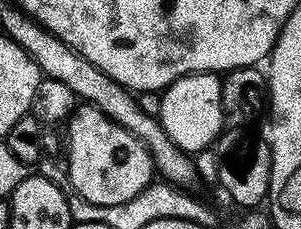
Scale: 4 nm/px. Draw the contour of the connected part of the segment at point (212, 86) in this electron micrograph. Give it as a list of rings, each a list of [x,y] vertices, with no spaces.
[[[191,72],[188,76],[175,78],[162,89],[156,113],[158,122],[162,125],[164,134],[168,134],[168,138],[172,138],[172,142],[176,142],[182,152],[202,152],[222,135],[222,82],[223,77],[213,72]]]

